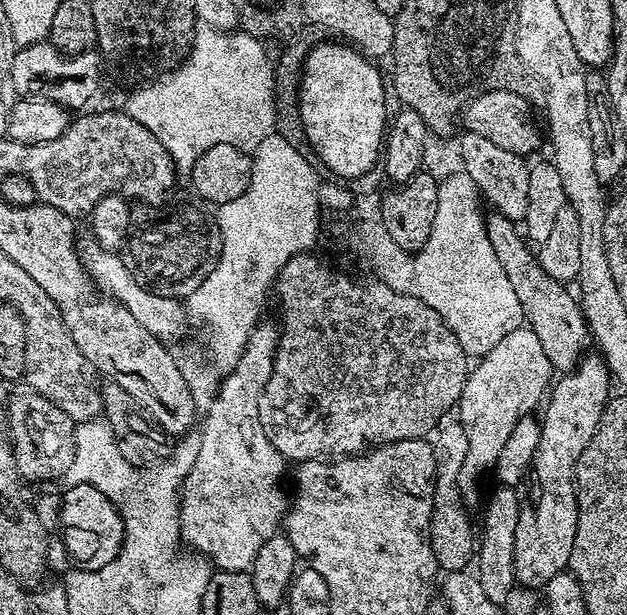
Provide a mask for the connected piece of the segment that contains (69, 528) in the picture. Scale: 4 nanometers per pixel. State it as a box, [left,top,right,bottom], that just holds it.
[58,483,124,571]

